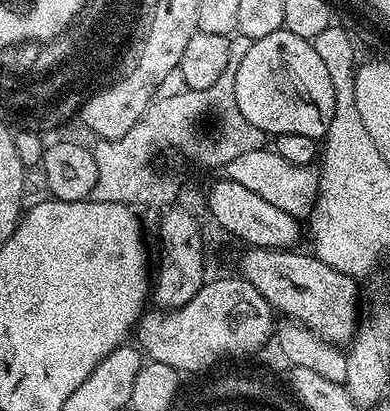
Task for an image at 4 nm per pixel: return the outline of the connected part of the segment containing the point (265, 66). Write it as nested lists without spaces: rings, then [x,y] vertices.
[[[285,28],[273,31],[273,35],[265,35],[265,39],[253,41],[237,70],[236,95],[241,115],[266,135],[309,135],[323,139],[333,117],[334,95],[328,68],[314,51],[312,42],[301,39],[301,35],[293,35]]]

